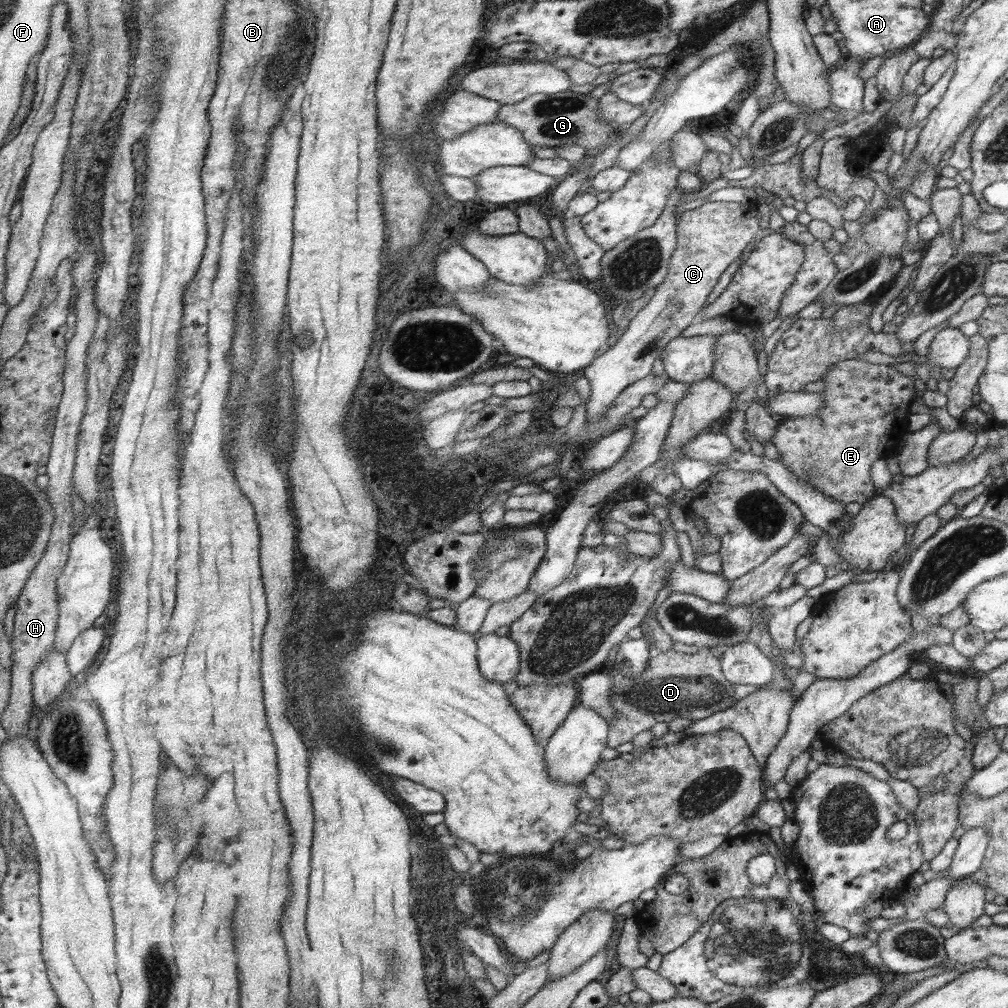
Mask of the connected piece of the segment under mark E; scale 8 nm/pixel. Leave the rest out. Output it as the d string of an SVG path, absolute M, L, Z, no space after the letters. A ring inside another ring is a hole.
M850 359L843 361L841 364L834 365L828 374L822 377L824 388L821 390L823 403L818 407L818 410L811 415L787 417L784 422L780 421L777 424L776 432L771 436L771 442L776 446L779 452L779 461L789 469L792 474L795 474L802 480L807 480L826 496L848 504L848 502L858 502L858 504L864 505L872 497L878 494L877 488L873 485L873 479L871 468L873 462L876 462L879 458L888 458L900 448L900 442L903 442L903 438L908 430L908 416L910 414L910 405L914 400L913 389L915 388L913 380L907 377L903 373L897 372L897 366L885 366L884 364L870 364L864 359Z

